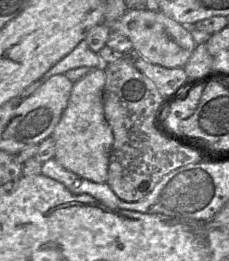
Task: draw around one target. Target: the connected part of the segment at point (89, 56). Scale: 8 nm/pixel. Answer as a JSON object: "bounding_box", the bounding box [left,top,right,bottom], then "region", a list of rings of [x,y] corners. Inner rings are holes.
{"bounding_box":[41,39,107,83],"region":[[[86,39],[79,44],[66,56],[53,65],[41,78],[44,83],[48,78],[56,74],[64,74],[66,71],[77,67],[90,67],[105,69],[107,64],[100,58],[97,52],[90,49]]]}

